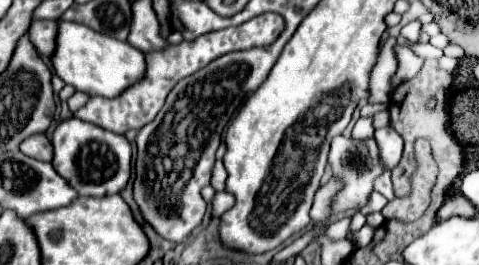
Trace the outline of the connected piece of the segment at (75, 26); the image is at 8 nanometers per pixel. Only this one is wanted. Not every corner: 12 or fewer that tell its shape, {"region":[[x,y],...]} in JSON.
{"region":[[58,19],[52,65],[88,95],[118,97],[144,75],[126,41]]}

